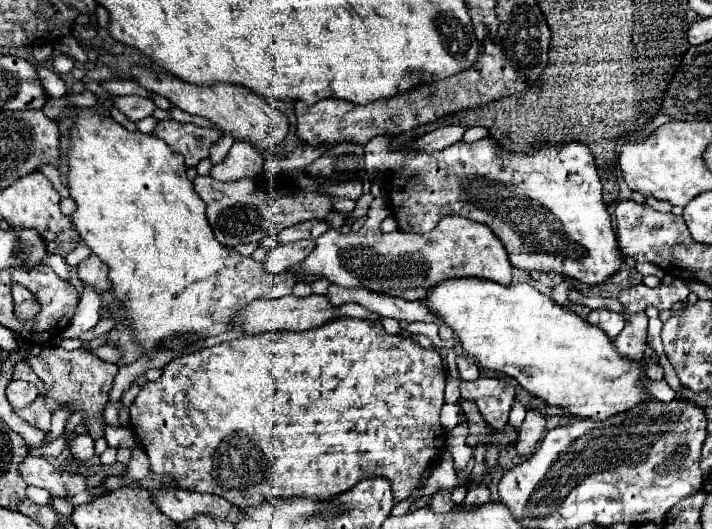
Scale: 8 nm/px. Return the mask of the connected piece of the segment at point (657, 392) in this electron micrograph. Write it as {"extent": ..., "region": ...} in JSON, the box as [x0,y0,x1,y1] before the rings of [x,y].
{"extent":[643,374,674,403],"region":[[[646,374],[643,376],[643,382],[645,382],[645,390],[654,398],[668,403],[674,398],[674,391],[670,388],[665,379],[661,381],[653,381]]]}

